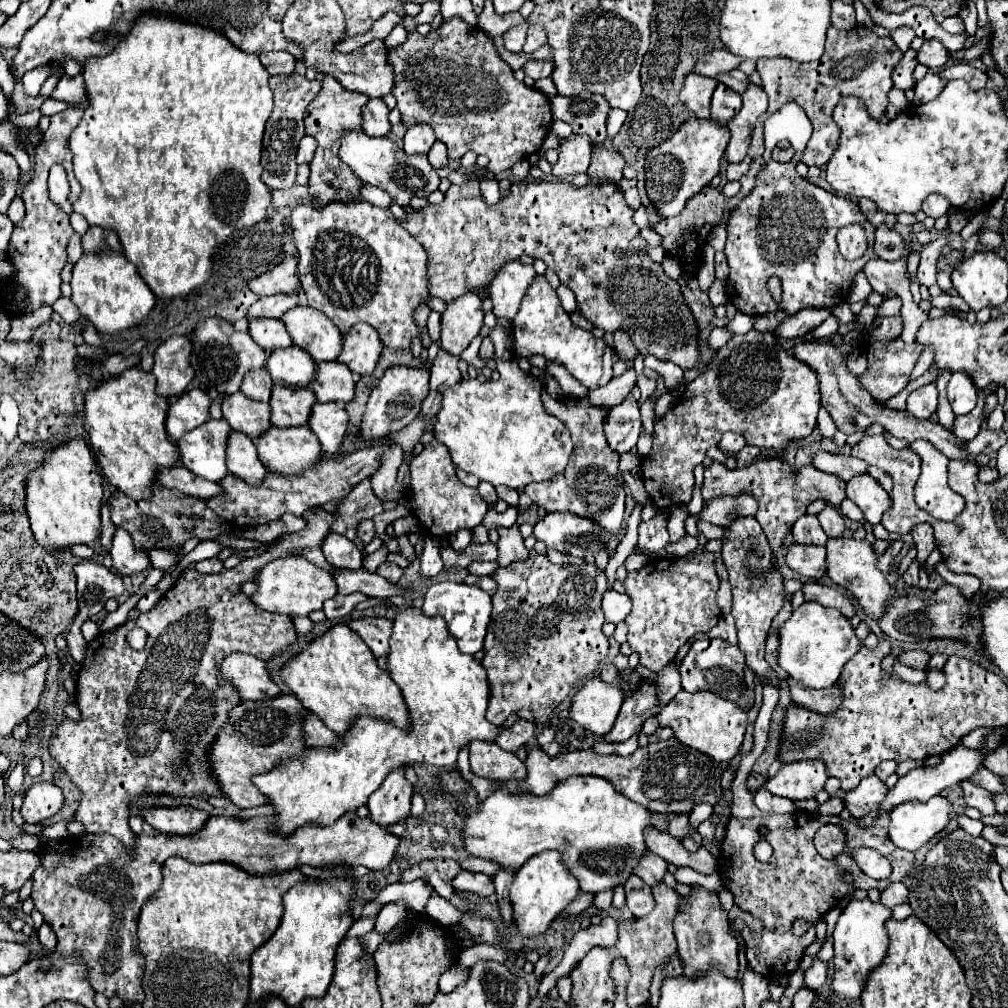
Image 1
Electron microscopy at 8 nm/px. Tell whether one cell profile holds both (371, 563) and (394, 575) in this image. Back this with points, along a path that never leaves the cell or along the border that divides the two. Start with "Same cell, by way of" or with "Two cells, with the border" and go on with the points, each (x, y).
Two cells, with the border (376, 573), (376, 570), (378, 570), (378, 568), (384, 562), (387, 561)

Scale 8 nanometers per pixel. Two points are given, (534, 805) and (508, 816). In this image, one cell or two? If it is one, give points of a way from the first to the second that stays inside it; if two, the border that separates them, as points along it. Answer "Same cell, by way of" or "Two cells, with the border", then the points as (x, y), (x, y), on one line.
Same cell, by way of (519, 809)

